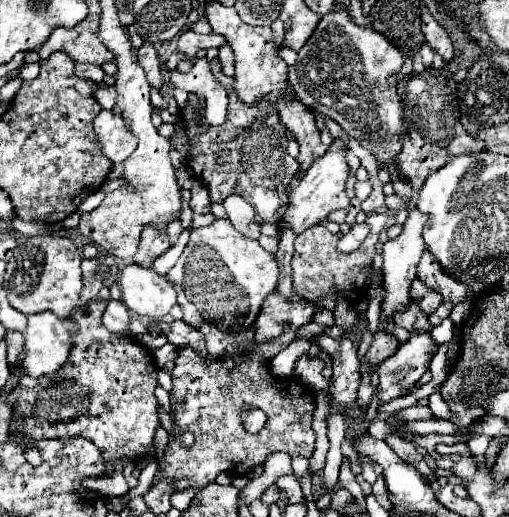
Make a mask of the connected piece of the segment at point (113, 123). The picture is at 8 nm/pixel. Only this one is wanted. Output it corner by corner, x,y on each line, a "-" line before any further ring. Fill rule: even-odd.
100,111
100,115
94,119
94,131
104,155
114,165
126,161
138,145
136,135
128,131
124,119
112,111

